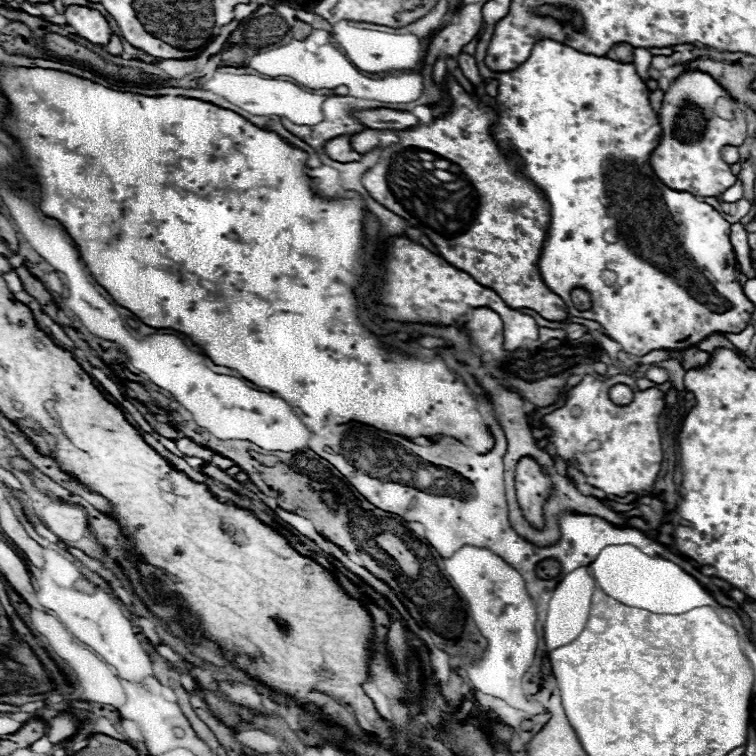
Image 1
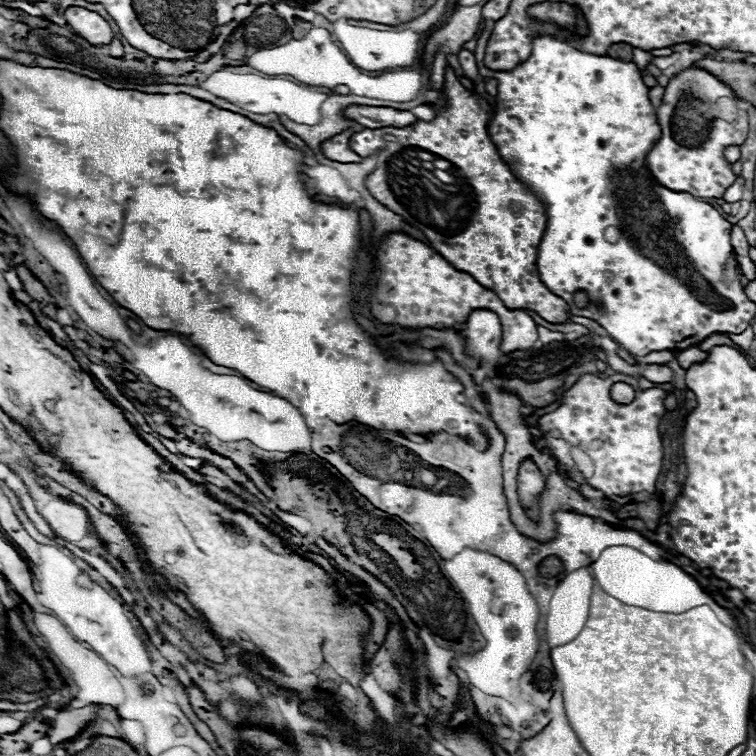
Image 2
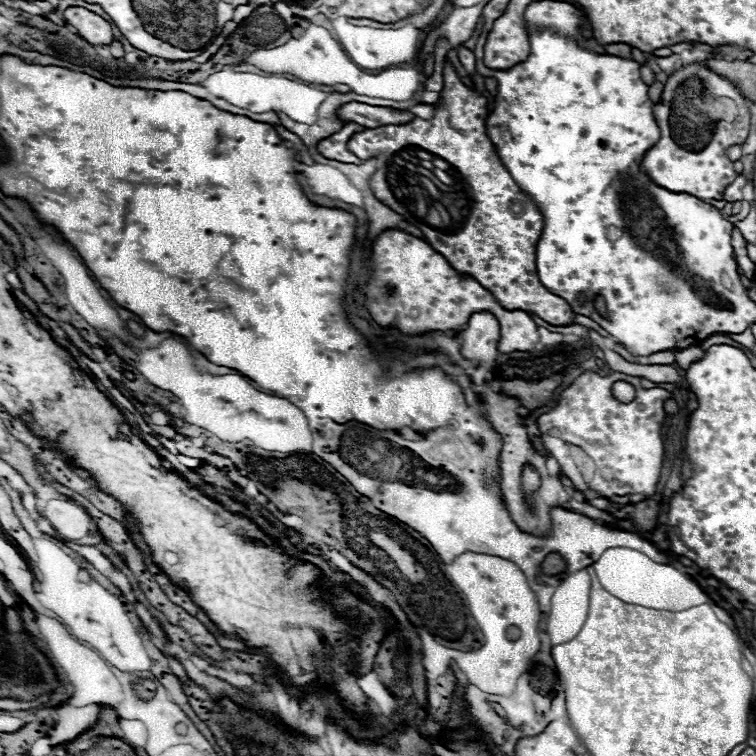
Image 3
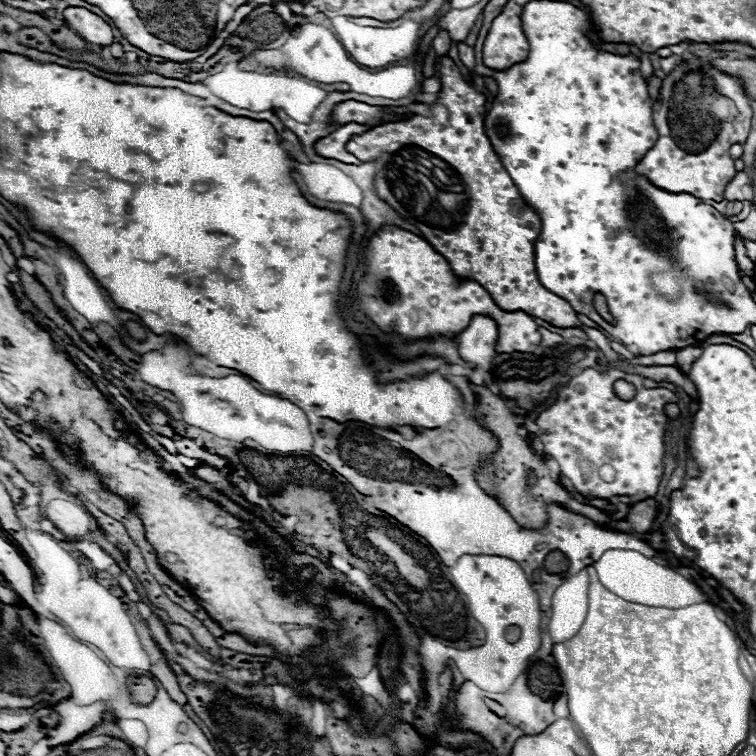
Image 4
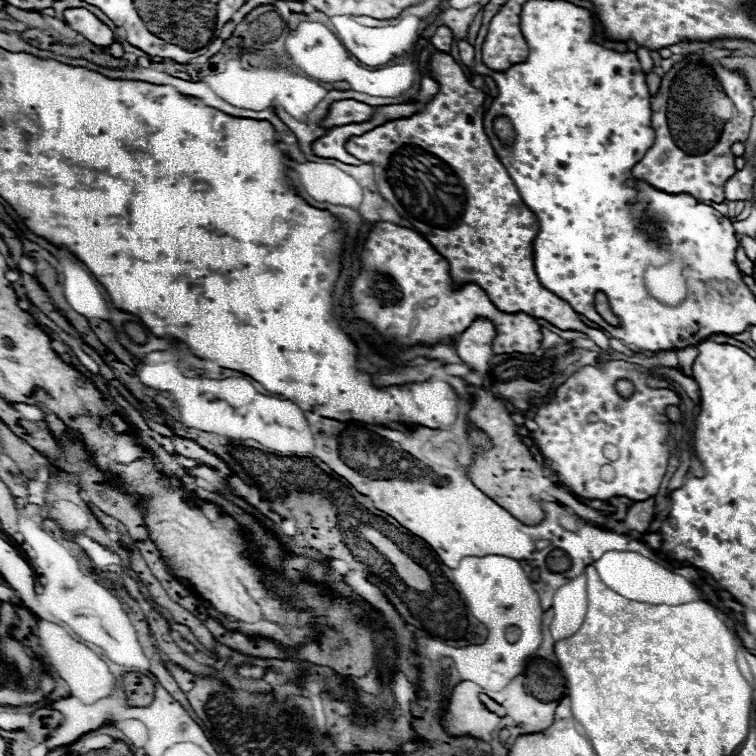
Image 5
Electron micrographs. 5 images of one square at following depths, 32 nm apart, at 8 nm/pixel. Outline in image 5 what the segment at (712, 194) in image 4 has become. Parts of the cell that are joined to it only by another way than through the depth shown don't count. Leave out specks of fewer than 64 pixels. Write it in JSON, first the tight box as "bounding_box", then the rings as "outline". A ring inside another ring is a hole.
{"bounding_box":[632,52,754,202],"outline":[[[714,52],[706,56],[692,54],[694,62],[686,60],[682,58],[662,76],[660,92],[652,98],[656,140],[632,168],[632,176],[666,194],[690,194],[698,202],[724,202],[724,184],[736,174],[730,148],[734,142],[748,140],[754,96],[744,74],[720,66]]]}

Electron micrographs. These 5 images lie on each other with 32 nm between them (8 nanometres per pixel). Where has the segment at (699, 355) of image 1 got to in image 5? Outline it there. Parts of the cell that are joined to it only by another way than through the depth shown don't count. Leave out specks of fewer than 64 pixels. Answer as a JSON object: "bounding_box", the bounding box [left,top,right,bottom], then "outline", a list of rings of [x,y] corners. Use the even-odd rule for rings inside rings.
{"bounding_box":[676,346,698,376],"outline":[[[688,346],[688,348],[680,348],[676,350],[678,354],[678,362],[680,362],[680,370],[684,372],[684,376],[692,376],[692,364],[698,356],[698,350],[694,346]]]}

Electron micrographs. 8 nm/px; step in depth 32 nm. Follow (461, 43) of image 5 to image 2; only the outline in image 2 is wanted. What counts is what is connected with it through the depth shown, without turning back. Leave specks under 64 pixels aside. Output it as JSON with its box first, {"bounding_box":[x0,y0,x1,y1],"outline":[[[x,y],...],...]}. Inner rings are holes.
{"bounding_box":[458,48,478,80],"outline":[[[462,48],[462,50],[458,52],[458,60],[460,60],[460,66],[462,66],[462,70],[466,72],[466,76],[472,78],[472,80],[476,80],[476,76],[478,76],[478,68],[476,68],[474,54]]]}

